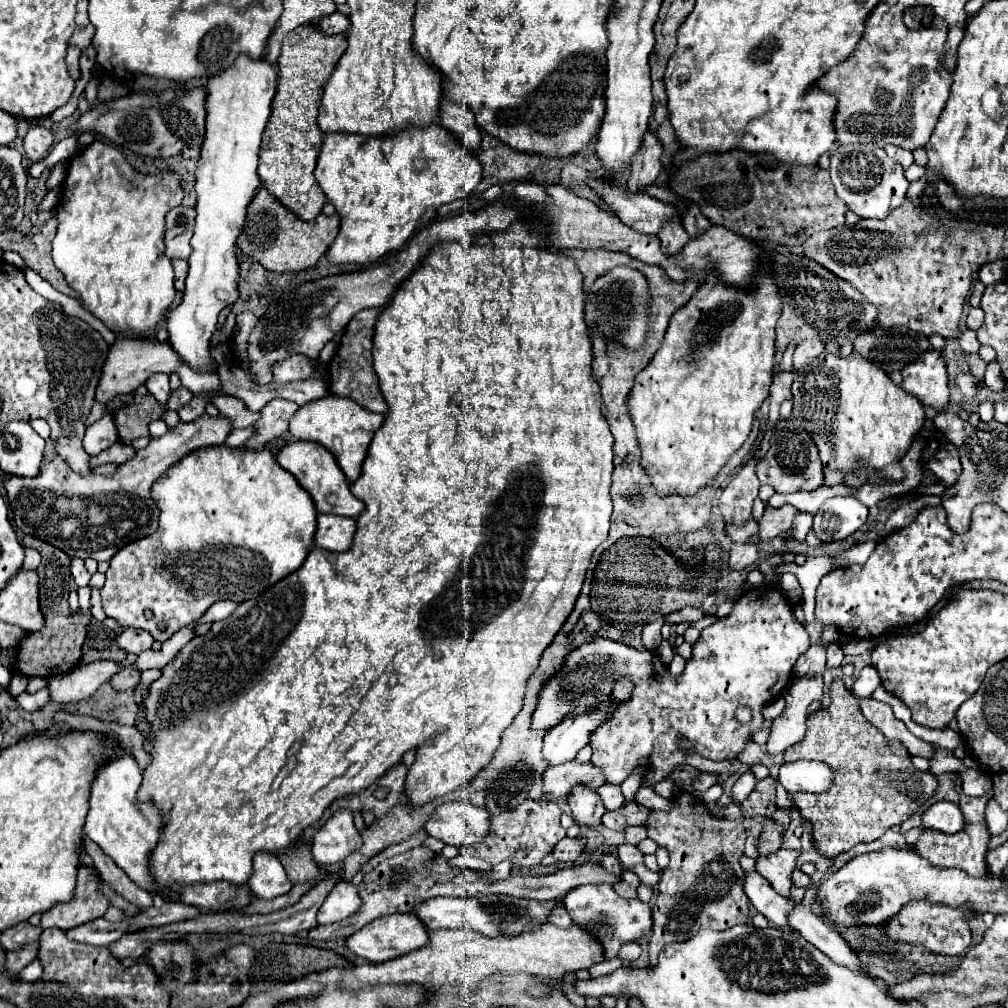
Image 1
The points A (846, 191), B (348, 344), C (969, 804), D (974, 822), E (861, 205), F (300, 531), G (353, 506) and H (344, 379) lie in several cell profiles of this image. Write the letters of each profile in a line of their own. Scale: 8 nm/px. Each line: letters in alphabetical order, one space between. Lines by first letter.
A E
B H
C D
F
G

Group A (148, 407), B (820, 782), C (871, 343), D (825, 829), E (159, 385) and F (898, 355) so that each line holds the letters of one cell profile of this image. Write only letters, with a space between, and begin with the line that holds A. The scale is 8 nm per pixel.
A
B
C F
D
E

